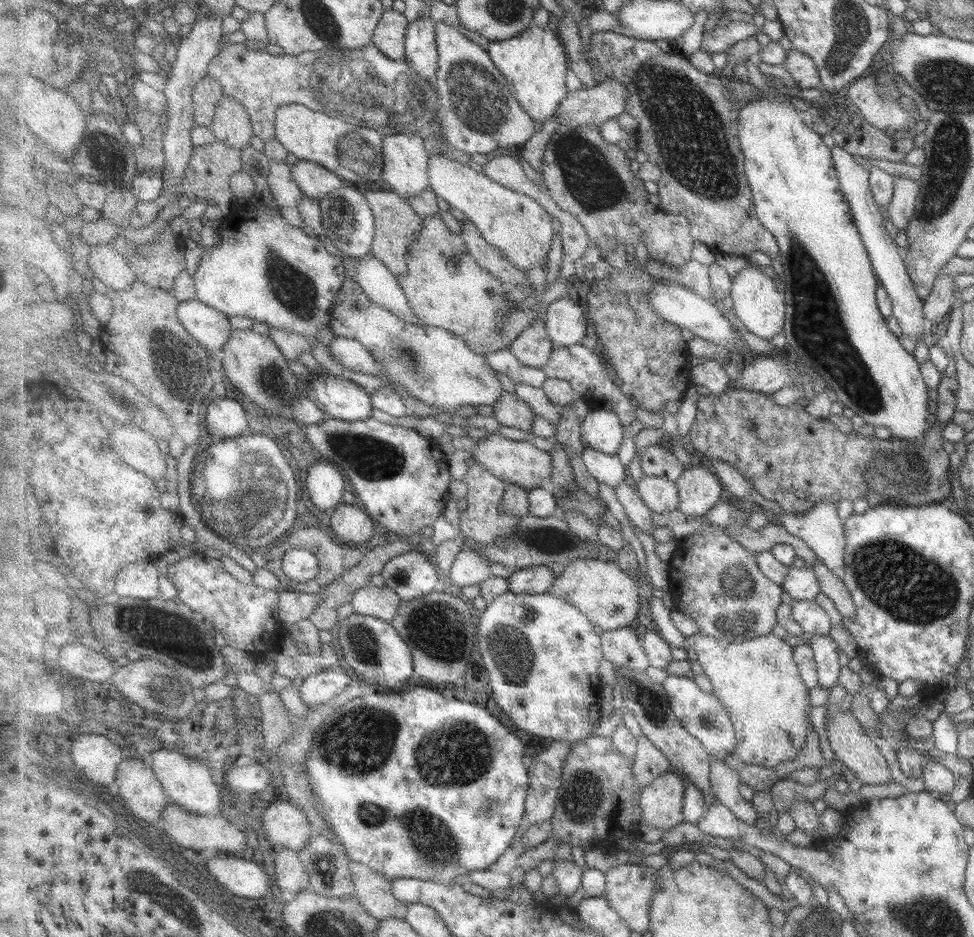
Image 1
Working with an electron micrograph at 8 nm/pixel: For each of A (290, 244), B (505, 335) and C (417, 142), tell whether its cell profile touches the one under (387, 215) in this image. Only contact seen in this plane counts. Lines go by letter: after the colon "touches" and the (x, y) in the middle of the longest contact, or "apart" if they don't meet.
A: apart
B: touches (409, 248)
C: touches (399, 196)

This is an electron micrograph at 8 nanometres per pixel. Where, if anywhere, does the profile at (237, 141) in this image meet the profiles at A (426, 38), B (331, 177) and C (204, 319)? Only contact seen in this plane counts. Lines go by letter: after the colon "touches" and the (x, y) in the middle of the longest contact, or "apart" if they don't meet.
A: apart
B: apart
C: apart

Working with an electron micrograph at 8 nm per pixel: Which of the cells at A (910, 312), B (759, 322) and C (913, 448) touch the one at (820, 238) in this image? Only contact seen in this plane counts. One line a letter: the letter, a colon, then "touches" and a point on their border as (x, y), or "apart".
A: touches (852, 212)
B: touches (785, 314)
C: touches (909, 439)

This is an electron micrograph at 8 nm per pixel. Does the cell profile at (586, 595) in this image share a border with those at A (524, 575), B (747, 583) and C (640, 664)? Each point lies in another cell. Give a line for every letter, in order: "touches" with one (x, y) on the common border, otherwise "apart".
A: touches (552, 584)
B: apart
C: touches (618, 629)

